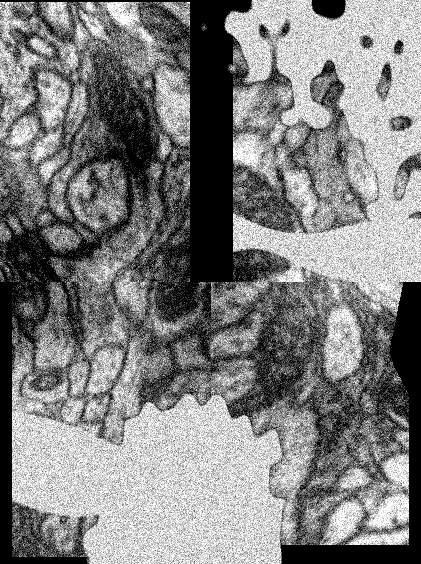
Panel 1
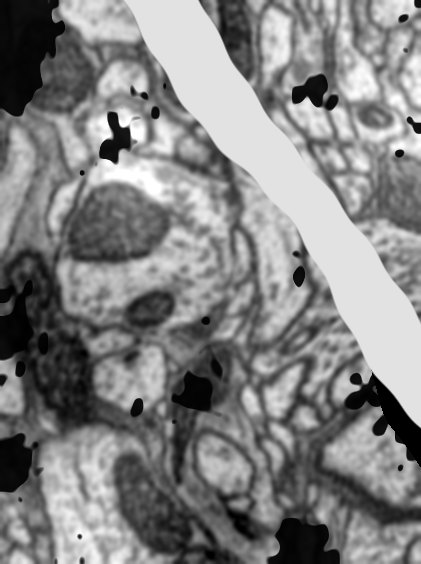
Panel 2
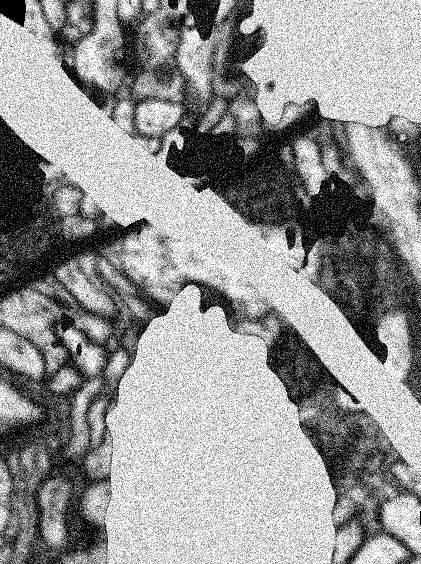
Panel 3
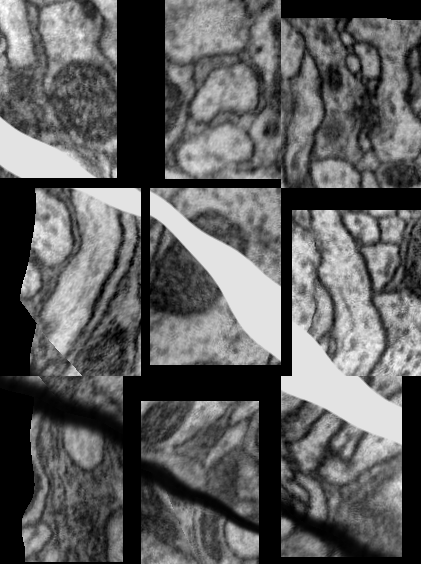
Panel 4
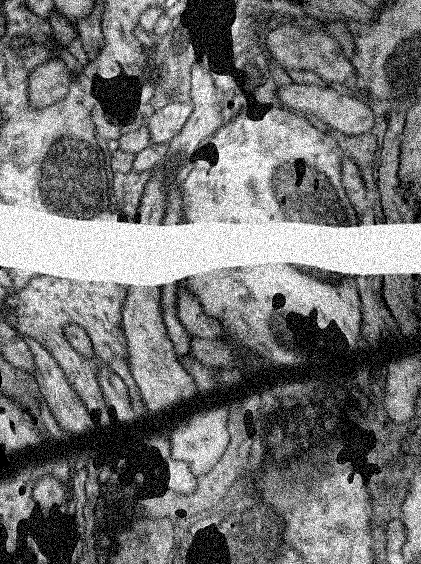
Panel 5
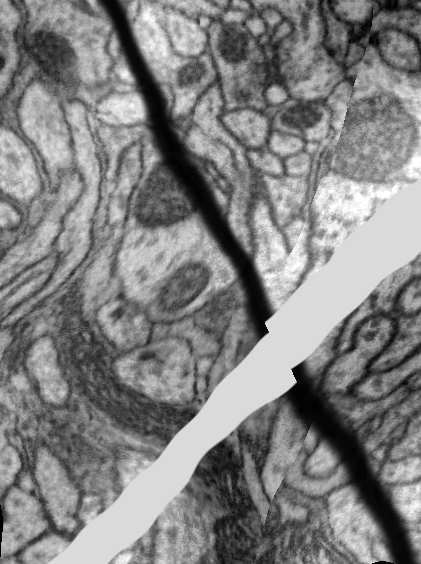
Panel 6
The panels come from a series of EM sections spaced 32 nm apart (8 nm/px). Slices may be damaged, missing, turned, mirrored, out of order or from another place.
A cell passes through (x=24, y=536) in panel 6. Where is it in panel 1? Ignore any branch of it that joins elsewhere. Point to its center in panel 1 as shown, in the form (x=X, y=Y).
(x=404, y=470)

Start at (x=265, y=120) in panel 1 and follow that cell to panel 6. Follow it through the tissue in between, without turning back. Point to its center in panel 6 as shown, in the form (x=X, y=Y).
(x=123, y=110)

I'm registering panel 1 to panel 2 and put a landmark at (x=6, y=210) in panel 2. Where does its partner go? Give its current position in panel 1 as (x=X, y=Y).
(x=364, y=174)

